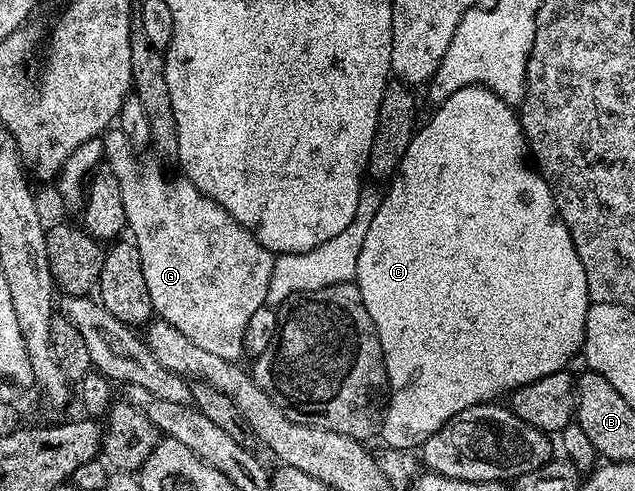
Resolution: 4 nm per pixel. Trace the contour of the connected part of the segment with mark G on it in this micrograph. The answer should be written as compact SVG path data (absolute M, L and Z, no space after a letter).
M110 128L105 131L102 137L102 148L108 166L115 172L115 176L119 180L119 192L123 192L125 225L128 233L133 233L130 234L131 240L139 248L139 256L143 260L143 280L147 280L147 292L151 292L151 304L153 305L154 315L160 321L179 328L179 332L183 332L183 336L187 336L187 340L199 344L199 348L204 348L206 352L212 352L214 356L223 356L223 360L227 360L228 362L237 362L245 354L247 320L251 320L251 315L255 312L255 308L266 305L267 284L271 284L271 268L273 267L275 257L273 251L268 250L249 227L242 226L240 222L236 222L223 207L215 204L215 200L211 200L203 192L199 192L199 188L195 188L195 184L189 181L188 178L184 176L172 178L171 175L164 174L161 171L161 166L157 163L160 161L156 157L148 156L149 158L141 158L145 156L138 156L134 153L127 140L127 136L119 128Z

